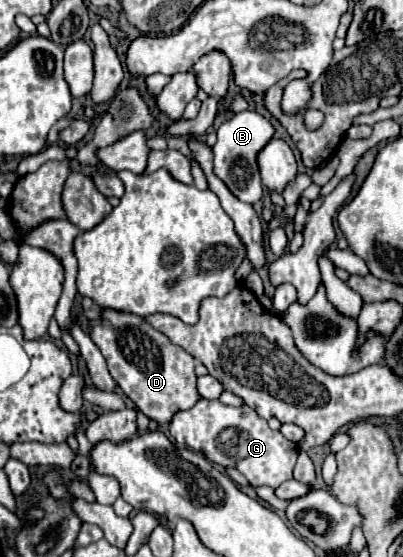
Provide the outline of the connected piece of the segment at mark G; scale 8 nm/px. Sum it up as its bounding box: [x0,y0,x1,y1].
[170,399,298,487]

